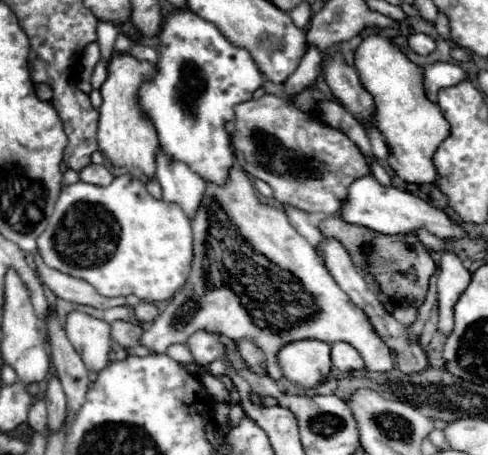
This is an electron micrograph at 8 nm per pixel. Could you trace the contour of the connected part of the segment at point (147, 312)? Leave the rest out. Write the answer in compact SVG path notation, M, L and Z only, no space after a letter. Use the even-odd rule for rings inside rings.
M139 303L135 307L135 317L139 323L151 323L159 315L155 303Z

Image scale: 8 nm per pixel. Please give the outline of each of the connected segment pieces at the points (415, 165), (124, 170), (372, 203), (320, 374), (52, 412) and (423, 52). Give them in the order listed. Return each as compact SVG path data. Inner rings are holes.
M369 35L355 53L355 67L363 87L375 99L375 125L389 147L389 165L399 179L413 185L439 185L441 175L435 169L433 155L449 137L451 127L437 103L431 103L423 91L423 69L411 63L391 41Z
M117 53L109 61L109 77L105 85L101 87L103 105L99 107L99 151L103 153L105 167L113 173L113 177L119 175L135 175L141 183L147 183L155 179L157 169L157 153L159 153L159 139L157 131L149 121L141 117L141 111L137 109L137 85L145 77L153 77L153 65L147 61L137 61L129 53Z
M373 175L361 177L349 187L349 197L343 203L341 215L349 223L365 225L365 227L369 227L377 233L385 233L385 235L397 235L397 233L409 235L409 233L417 233L419 229L425 229L439 239L449 239L449 241L463 239L467 235L465 227L455 223L443 209L417 197L411 191L403 191L397 187L383 187L377 183L377 179Z
M295 341L279 353L283 377L303 389L315 389L327 381L331 371L331 347L323 341Z
M53 377L47 385L45 405L49 411L49 431L55 433L65 425L65 419L67 419L67 397L65 397L57 377Z
M413 33L409 37L409 47L419 53L421 56L426 56L436 49L436 43L433 38L424 33Z

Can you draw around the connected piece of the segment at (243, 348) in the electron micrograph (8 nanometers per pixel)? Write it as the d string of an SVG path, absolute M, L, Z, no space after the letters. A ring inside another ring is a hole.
M239 341L239 351L241 351L241 357L247 361L247 365L251 367L251 371L265 373L265 355L261 353L261 349L257 349L249 341Z

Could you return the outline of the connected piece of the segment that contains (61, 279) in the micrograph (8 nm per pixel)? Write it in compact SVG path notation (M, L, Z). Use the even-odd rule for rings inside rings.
M35 253L35 265L37 265L37 273L39 273L39 279L43 281L43 285L49 287L57 297L61 297L65 301L71 301L77 305L91 305L95 309L109 309L109 307L125 305L125 297L115 297L115 299L101 297L87 281L75 279L71 275L65 275L57 269L47 267L39 253Z

